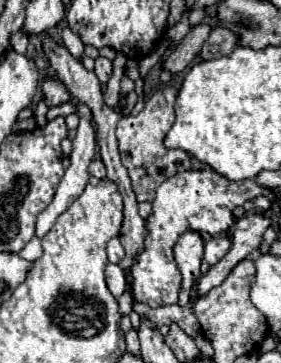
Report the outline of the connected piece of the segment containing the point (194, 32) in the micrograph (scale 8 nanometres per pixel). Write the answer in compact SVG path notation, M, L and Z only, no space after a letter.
M196 25L196 27L192 27L188 31L188 35L178 43L178 47L174 51L170 51L168 59L162 63L162 69L170 71L170 73L184 71L186 65L190 65L196 59L196 55L200 51L202 43L206 41L208 33L210 33L210 25Z

